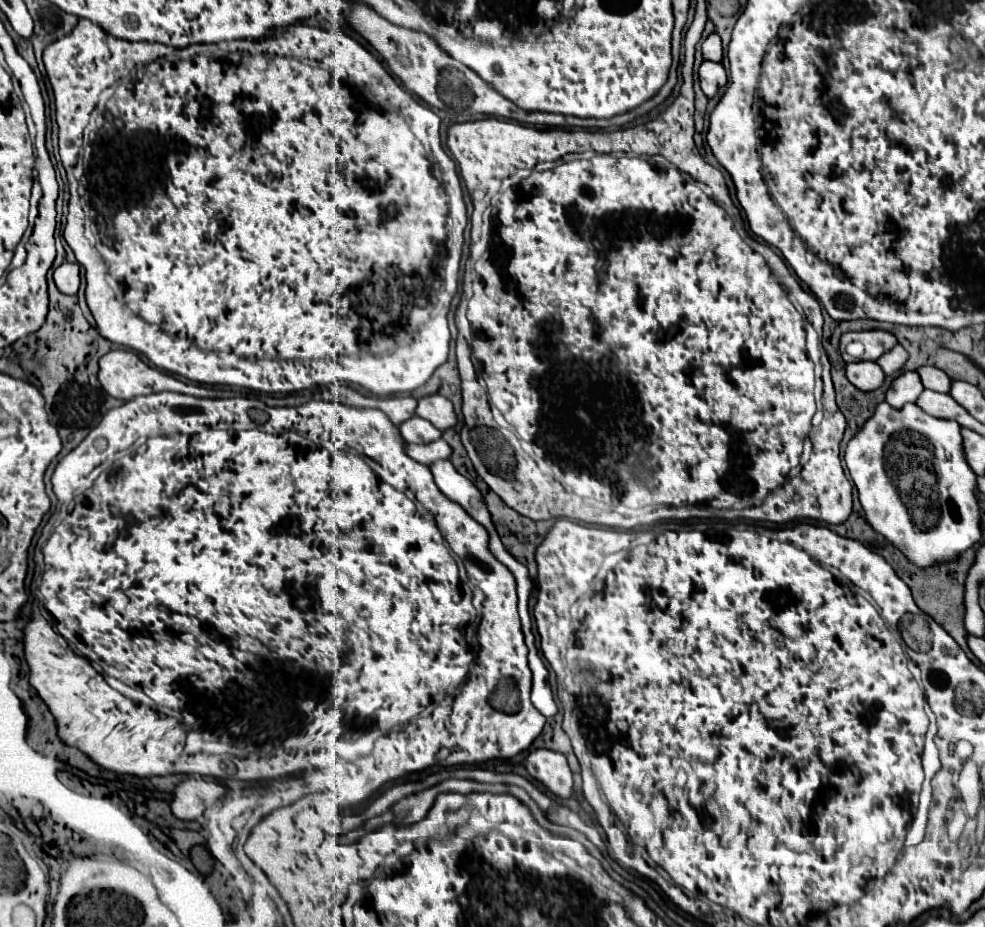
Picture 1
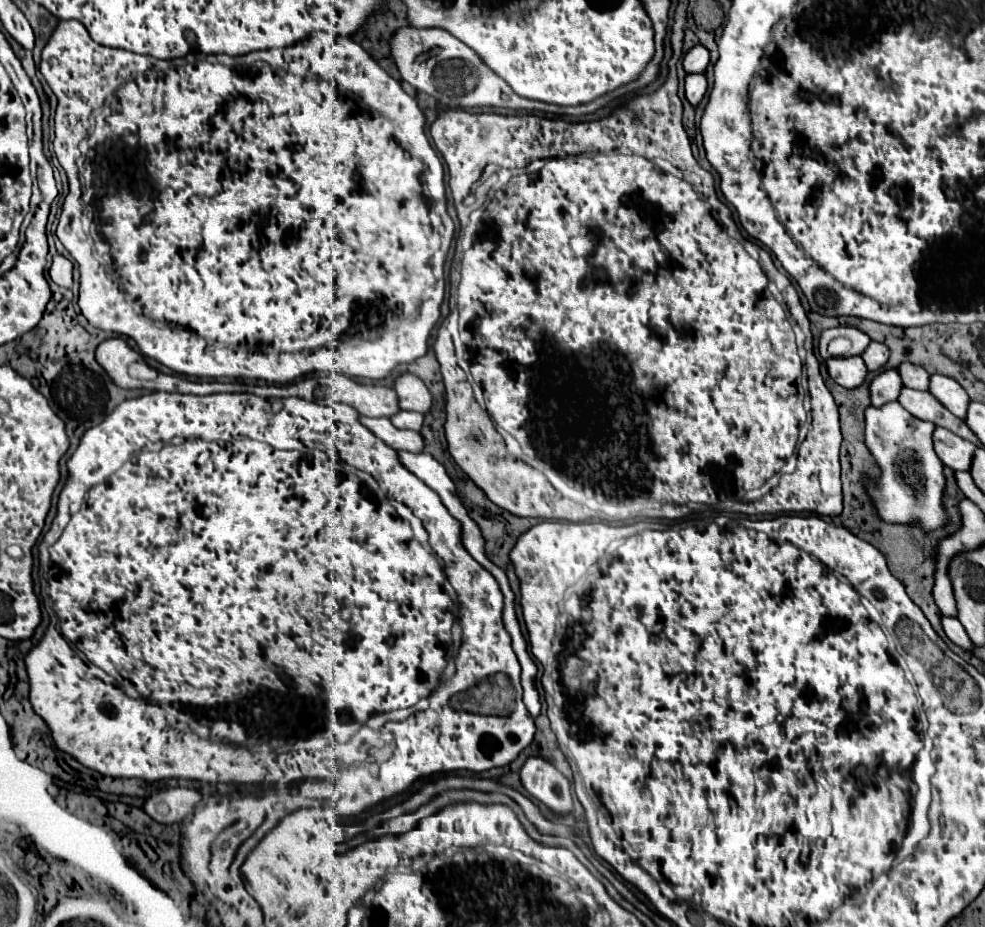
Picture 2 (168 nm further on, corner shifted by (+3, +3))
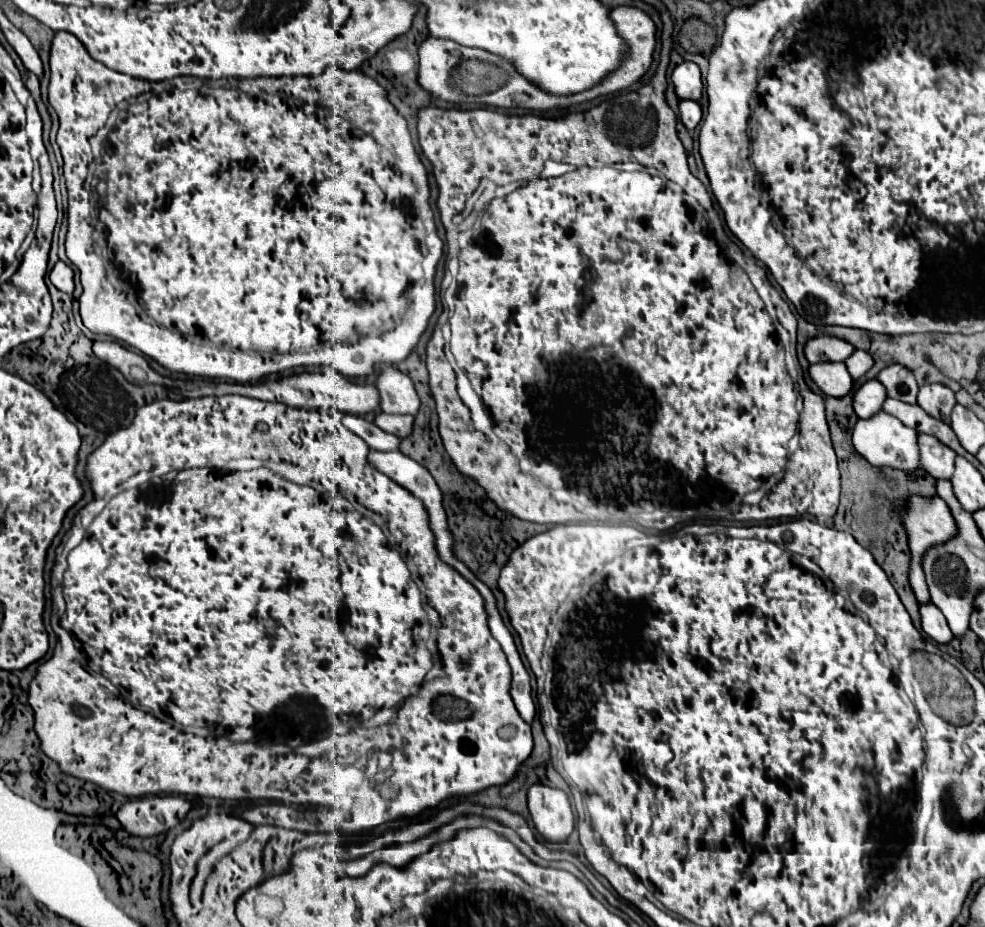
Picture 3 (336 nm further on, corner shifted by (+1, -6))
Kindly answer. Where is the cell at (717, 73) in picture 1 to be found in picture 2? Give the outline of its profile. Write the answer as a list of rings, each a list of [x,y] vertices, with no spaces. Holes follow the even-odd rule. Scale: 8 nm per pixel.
[[[689,73],[685,77],[685,95],[687,95],[691,105],[697,105],[703,99],[705,91],[707,91],[707,77],[705,77],[705,73]]]

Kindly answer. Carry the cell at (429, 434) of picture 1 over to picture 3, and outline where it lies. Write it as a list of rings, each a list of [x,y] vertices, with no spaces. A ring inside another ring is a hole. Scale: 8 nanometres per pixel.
[[[379,412],[375,416],[375,424],[389,434],[395,434],[397,438],[401,436],[409,436],[409,432],[413,430],[413,416],[409,414],[385,414]]]

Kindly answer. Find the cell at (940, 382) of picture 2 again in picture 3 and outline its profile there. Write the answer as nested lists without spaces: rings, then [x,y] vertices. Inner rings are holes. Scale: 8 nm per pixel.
[[[925,384],[919,388],[917,394],[917,406],[921,406],[929,416],[945,422],[949,422],[949,408],[953,408],[955,396],[949,388],[943,384]]]

